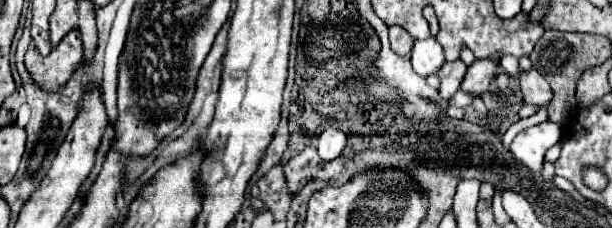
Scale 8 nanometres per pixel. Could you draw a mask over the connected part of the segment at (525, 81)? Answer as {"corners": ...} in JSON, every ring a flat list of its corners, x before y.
{"corners":[[534,68,520,72,520,90,526,104,546,104,552,98,552,90,548,82]]}

